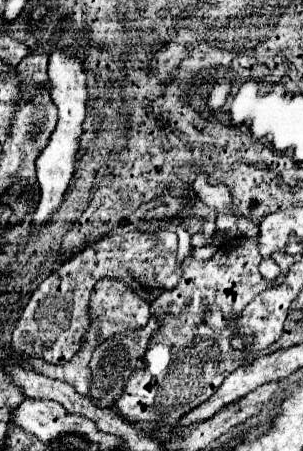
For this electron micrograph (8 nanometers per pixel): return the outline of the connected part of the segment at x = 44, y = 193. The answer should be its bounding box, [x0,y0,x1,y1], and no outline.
[33,51,87,233]

